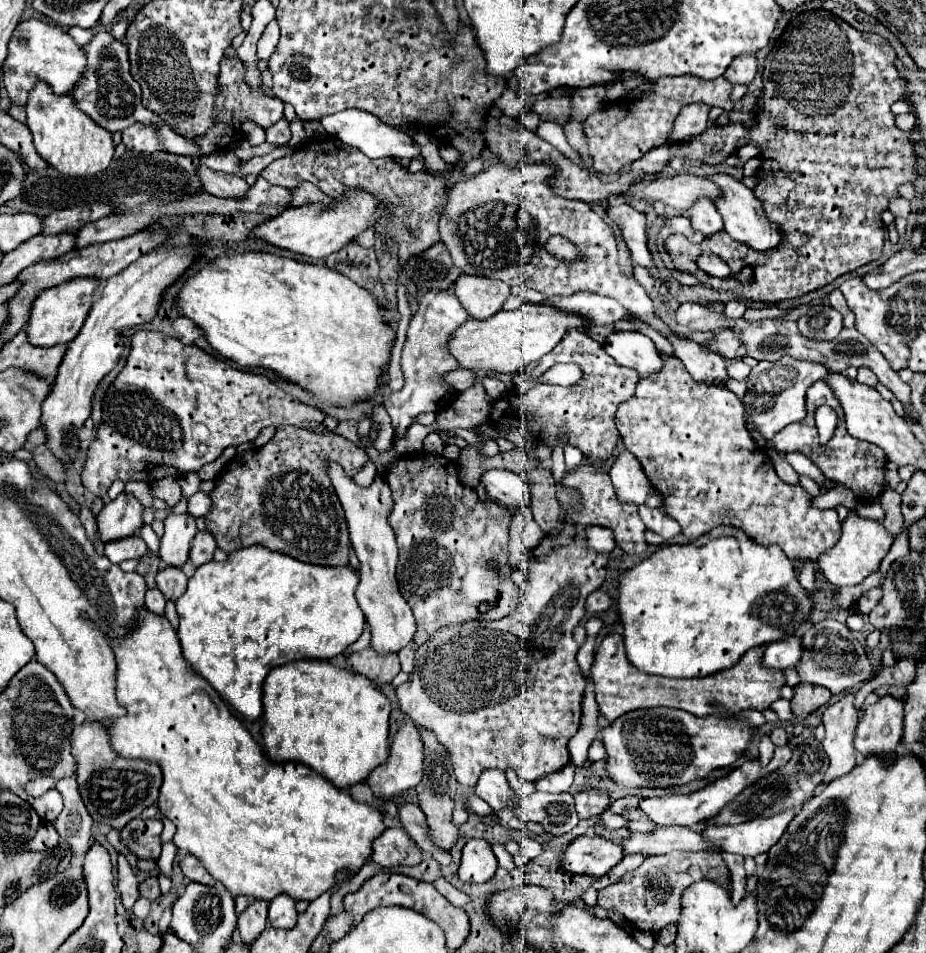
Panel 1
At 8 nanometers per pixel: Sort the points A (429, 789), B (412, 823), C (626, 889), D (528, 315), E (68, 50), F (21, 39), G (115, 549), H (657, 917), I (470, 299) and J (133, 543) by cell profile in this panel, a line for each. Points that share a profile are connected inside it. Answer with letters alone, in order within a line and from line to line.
A
B
C H
D
E F
G J
I

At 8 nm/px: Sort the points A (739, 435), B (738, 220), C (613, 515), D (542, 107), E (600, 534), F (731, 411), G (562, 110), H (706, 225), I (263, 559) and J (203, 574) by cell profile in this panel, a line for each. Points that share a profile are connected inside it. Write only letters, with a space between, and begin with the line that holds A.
A F
B
C
D G
E
H
I J

